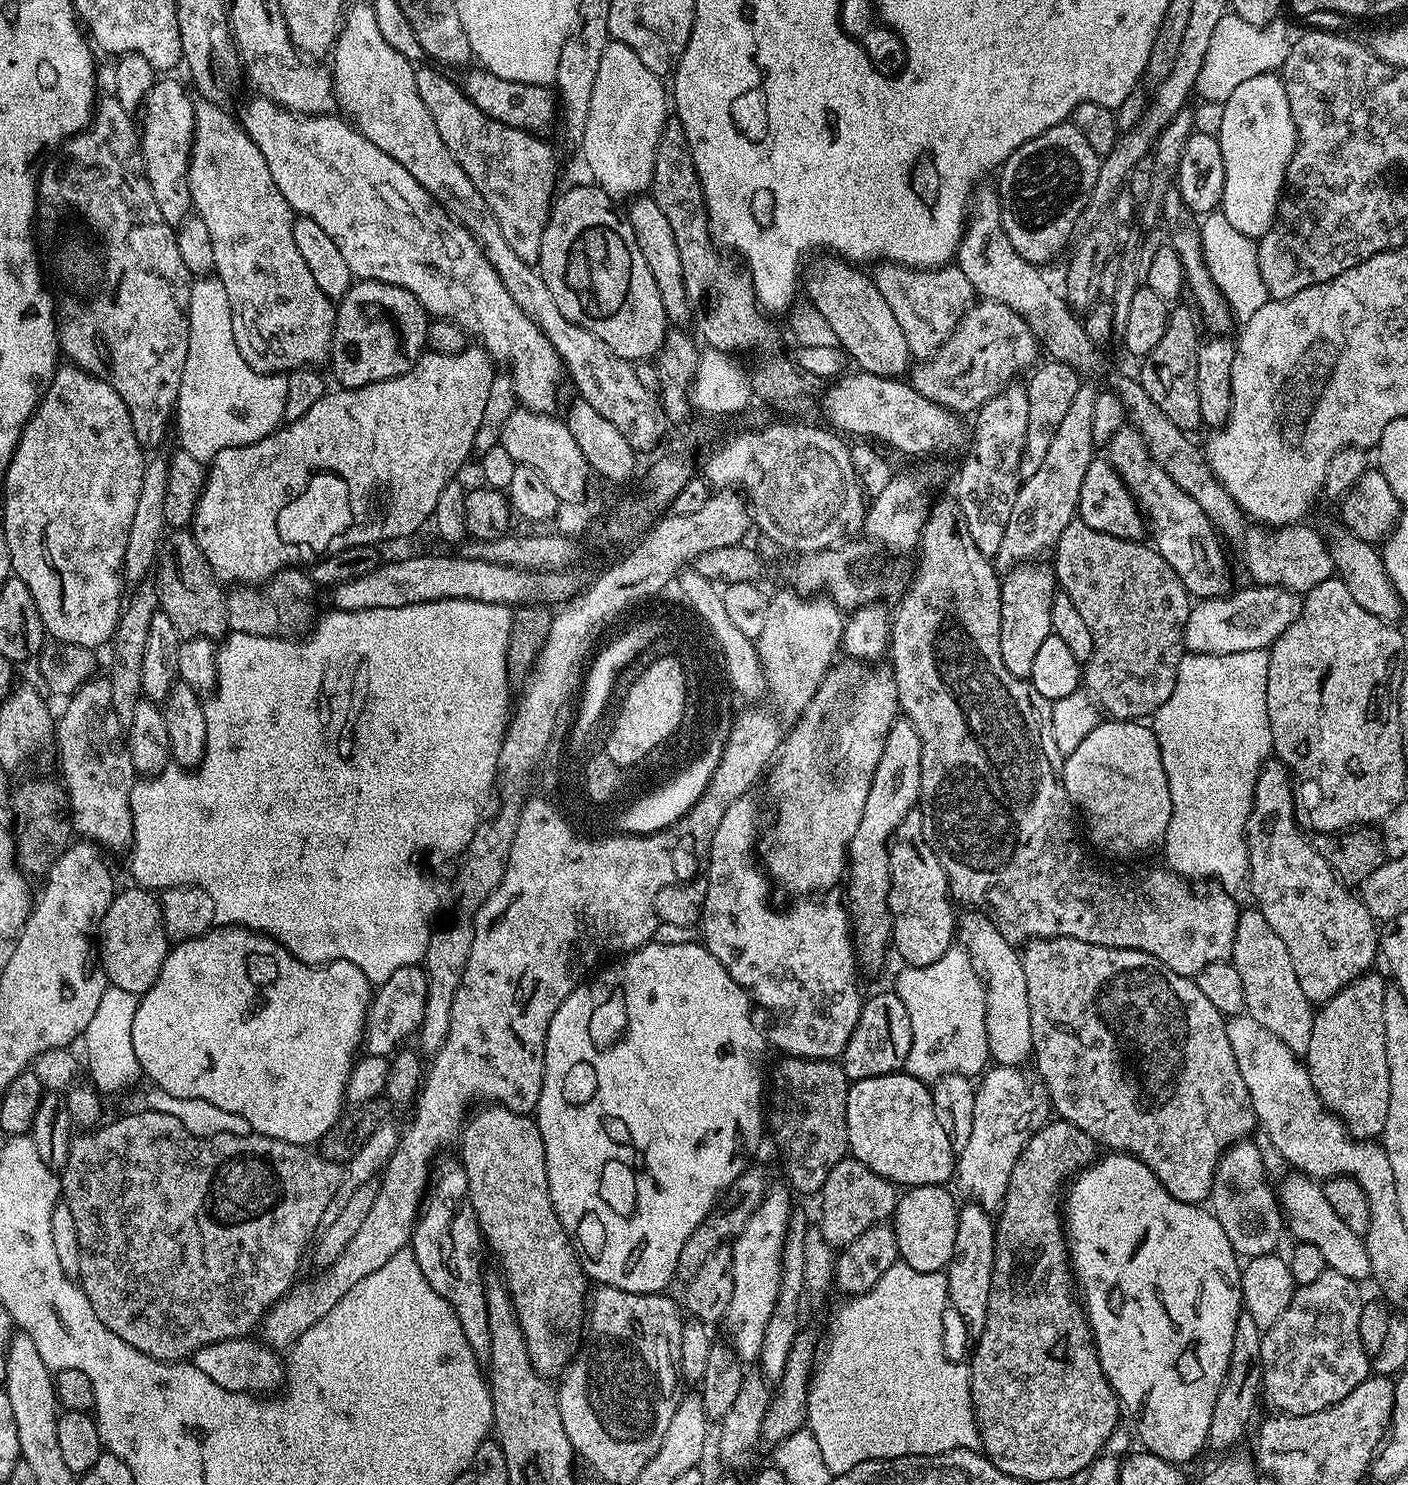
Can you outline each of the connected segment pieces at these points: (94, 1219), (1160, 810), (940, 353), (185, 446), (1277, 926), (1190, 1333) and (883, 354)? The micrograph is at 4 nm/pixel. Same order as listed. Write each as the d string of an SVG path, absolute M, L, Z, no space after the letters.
M141 1110L141 1112L132 1112L129 1116L120 1116L117 1120L110 1121L109 1124L107 1122L101 1123L95 1130L87 1131L85 1134L73 1135L68 1157L62 1171L59 1173L58 1179L62 1193L62 1202L66 1206L70 1206L76 1229L78 1229L78 1246L80 1247L80 1275L78 1283L83 1288L86 1298L90 1298L90 1306L94 1306L94 1314L100 1319L102 1326L106 1326L106 1330L110 1330L115 1336L122 1338L122 1342L134 1346L134 1350L138 1350L150 1358L165 1362L184 1362L191 1358L198 1350L202 1350L202 1346L210 1346L214 1342L222 1342L223 1340L238 1340L252 1334L255 1328L257 1331L258 1325L263 1321L264 1316L270 1311L272 1305L277 1304L288 1293L288 1289L292 1287L297 1279L296 1271L300 1268L300 1259L303 1256L305 1259L306 1253L309 1251L310 1245L313 1243L314 1237L320 1228L322 1213L326 1210L326 1206L330 1206L330 1198L334 1198L334 1194L338 1190L342 1179L342 1168L341 1165L325 1160L323 1156L309 1150L303 1144L287 1144L278 1138L270 1138L269 1136L259 1134L251 1136L239 1136L238 1134L195 1136L190 1134L190 1130L186 1130L186 1126L182 1126L182 1122L178 1122L178 1118L174 1118L174 1114Z
M1105 719L1097 724L1094 730L1090 730L1090 734L1086 734L1086 738L1082 738L1081 744L1074 749L1074 754L1063 757L1064 761L1064 785L1066 786L1066 794L1072 799L1073 805L1084 815L1084 820L1088 823L1088 836L1092 839L1092 844L1096 848L1101 848L1104 852L1109 852L1112 856L1136 856L1139 852L1148 852L1152 847L1163 845L1164 835L1170 826L1170 814L1172 807L1170 806L1170 786L1166 778L1166 770L1162 770L1162 754L1160 747L1156 741L1156 735L1150 731L1149 725L1144 722L1135 720L1113 720Z
M981 299L965 312L943 346L911 369L910 383L922 398L930 398L946 410L975 414L987 400L1013 383L1019 372L1027 373L1037 363L1036 348L1038 352L1036 335L1010 306Z
M196 278L193 279L192 289L190 290L190 306L188 307L188 349L186 350L186 362L182 370L182 382L178 386L178 398L176 399L176 411L174 413L174 436L180 439L179 447L186 453L190 454L190 458L201 462L210 462L214 457L227 448L237 448L238 446L246 446L258 442L262 438L266 438L271 432L281 427L284 420L284 411L286 410L286 390L288 389L288 378L284 374L269 374L266 372L255 372L246 362L246 358L242 358L242 354L238 350L238 342L234 342L234 326L232 325L232 311L230 310L230 298L226 294L226 290L220 285L219 279L216 278Z
M1269 758L1260 768L1250 818L1244 827L1248 870L1255 907L1270 922L1274 934L1286 942L1302 994L1313 1006L1319 1006L1375 965L1380 938L1378 922L1359 895L1348 893L1351 891L1328 865L1323 851L1300 833L1291 779L1288 765L1281 760Z
M1104 1154L1088 1165L1082 1172L1077 1172L1067 1185L1066 1195L1062 1200L1062 1219L1066 1225L1067 1250L1070 1257L1071 1271L1078 1281L1078 1288L1084 1291L1082 1305L1087 1313L1088 1324L1092 1328L1093 1342L1096 1344L1097 1358L1100 1360L1104 1376L1115 1390L1121 1405L1136 1412L1136 1428L1138 1440L1143 1451L1152 1452L1158 1458L1177 1466L1185 1466L1200 1451L1205 1451L1210 1434L1210 1417L1214 1414L1214 1402L1218 1402L1218 1390L1222 1390L1222 1382L1226 1378L1226 1370L1230 1366L1230 1346L1234 1346L1234 1326L1238 1322L1244 1299L1240 1285L1241 1261L1230 1246L1225 1231L1218 1224L1207 1207L1199 1204L1178 1202L1158 1182L1158 1178L1137 1156L1127 1154Z
M828 258L825 264L816 264L809 272L807 269L806 284L807 280L807 299L816 312L826 318L830 330L834 330L837 345L859 371L891 378L903 377L909 371L906 334L902 334L894 310L890 310L869 273L867 276L864 270L851 262Z

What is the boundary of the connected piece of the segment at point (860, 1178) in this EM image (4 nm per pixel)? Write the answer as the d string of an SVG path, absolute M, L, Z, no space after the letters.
M846 1158L826 1174L824 1187L818 1193L820 1199L820 1237L831 1244L833 1249L846 1247L858 1234L870 1230L870 1226L885 1223L896 1211L898 1199L897 1185L891 1180L882 1178L882 1174L874 1174L870 1166L858 1162L854 1158Z

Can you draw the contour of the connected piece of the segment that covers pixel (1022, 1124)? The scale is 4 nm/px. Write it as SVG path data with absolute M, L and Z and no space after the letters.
M992 1066L979 1077L974 1098L974 1130L956 1161L955 1179L969 1201L989 1210L1004 1203L1010 1170L1032 1135L1050 1119L1050 1101L1044 1085L1016 1066Z

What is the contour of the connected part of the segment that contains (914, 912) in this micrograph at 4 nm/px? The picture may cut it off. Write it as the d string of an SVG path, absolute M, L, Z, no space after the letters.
M913 810L902 818L892 835L892 843L888 850L890 858L890 894L888 909L892 915L892 939L890 941L894 952L904 959L909 968L914 966L930 966L930 962L938 962L946 950L954 947L954 937L958 932L958 916L952 913L953 897L950 895L948 875L942 870L942 862L936 857L932 845L926 835L926 821L919 810Z

